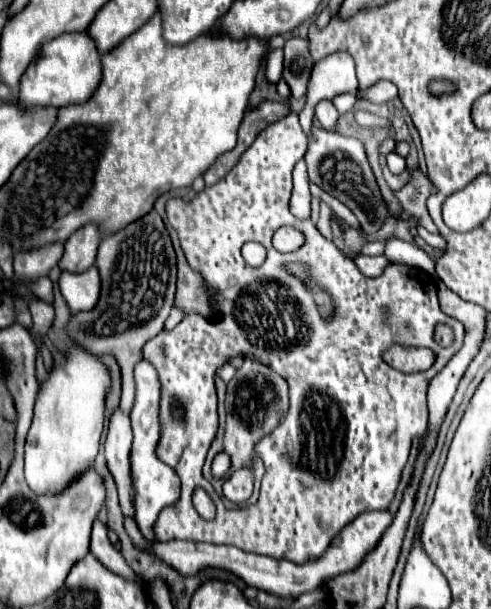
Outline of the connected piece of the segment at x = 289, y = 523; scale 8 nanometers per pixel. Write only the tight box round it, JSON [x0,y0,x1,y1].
[143,113,465,563]

